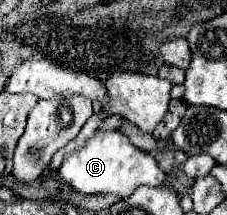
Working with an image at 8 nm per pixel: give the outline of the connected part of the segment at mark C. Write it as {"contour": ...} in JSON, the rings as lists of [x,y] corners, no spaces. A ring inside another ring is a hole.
{"contour":[[[95,131],[83,149],[65,157],[63,165],[57,169],[57,175],[79,193],[111,193],[119,199],[127,199],[139,185],[159,187],[165,181],[165,173],[161,171],[157,159],[151,153],[131,145],[131,141],[119,131]]]}

